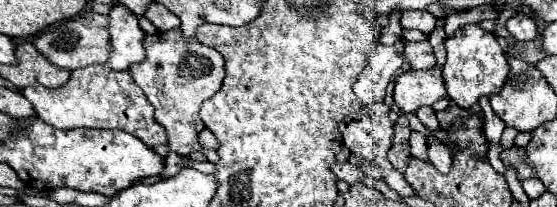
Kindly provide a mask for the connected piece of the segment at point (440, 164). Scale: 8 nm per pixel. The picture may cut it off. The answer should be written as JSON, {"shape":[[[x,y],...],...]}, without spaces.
{"shape":[[[427,136],[429,142],[429,160],[439,172],[447,172],[451,168],[451,150],[443,144],[435,144],[433,136]]]}

